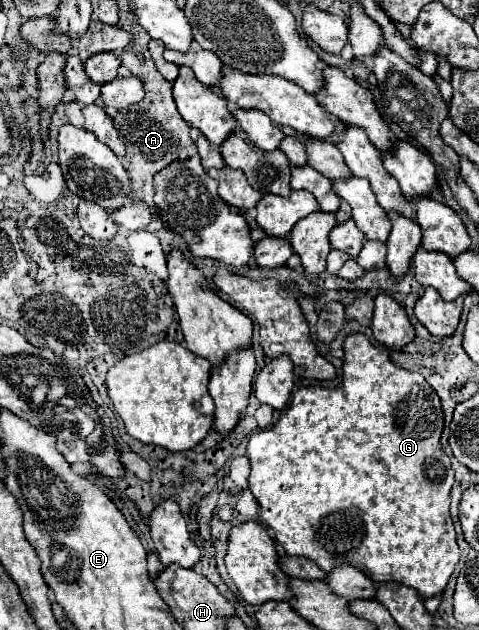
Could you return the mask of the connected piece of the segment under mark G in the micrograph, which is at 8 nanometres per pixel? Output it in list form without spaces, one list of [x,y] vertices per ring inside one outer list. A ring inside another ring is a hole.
[[[351,334],[345,340],[345,360],[343,360],[343,382],[339,388],[321,388],[321,386],[307,386],[293,394],[293,400],[287,410],[283,410],[279,422],[267,430],[259,430],[249,438],[247,456],[251,460],[251,474],[249,474],[249,490],[255,496],[261,512],[259,518],[271,526],[275,532],[275,540],[283,546],[289,556],[303,556],[313,560],[325,572],[331,572],[335,566],[349,564],[361,570],[365,576],[371,576],[373,582],[397,582],[403,586],[415,588],[423,598],[431,598],[443,594],[453,568],[459,560],[459,546],[455,540],[455,528],[449,516],[449,502],[451,502],[451,486],[453,486],[453,470],[449,464],[449,456],[443,454],[439,438],[443,430],[443,410],[439,396],[435,390],[419,376],[417,372],[409,372],[399,368],[391,362],[387,350],[373,346],[365,334]]]

